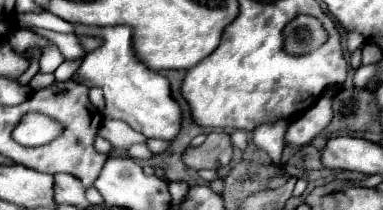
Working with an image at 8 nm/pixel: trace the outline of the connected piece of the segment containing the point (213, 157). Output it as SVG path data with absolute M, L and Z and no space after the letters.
M210 132L202 146L188 148L184 152L184 162L194 170L202 170L202 168L218 170L230 164L232 150L234 148L228 132Z

